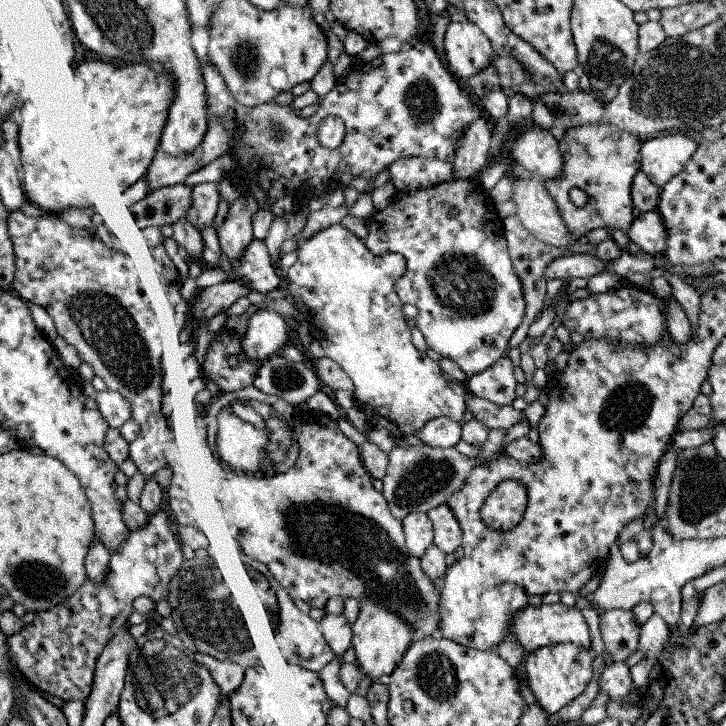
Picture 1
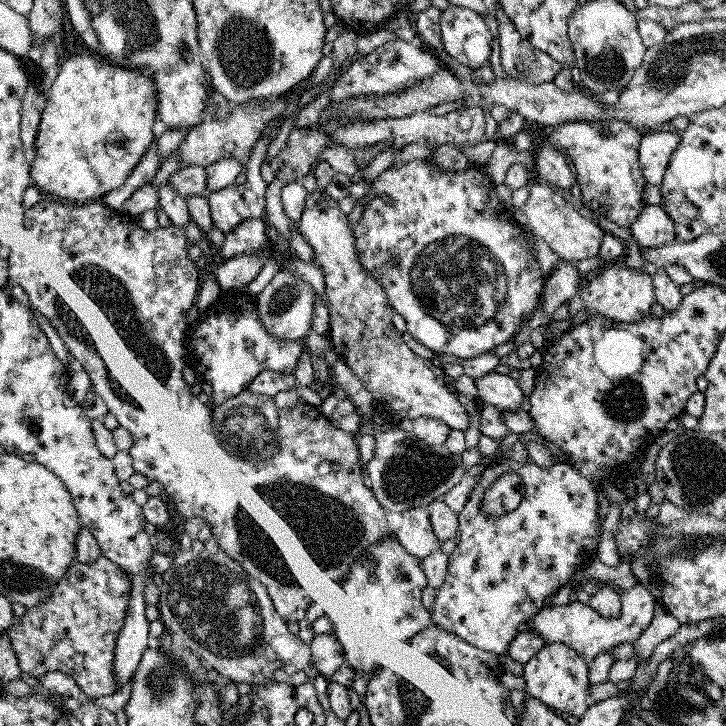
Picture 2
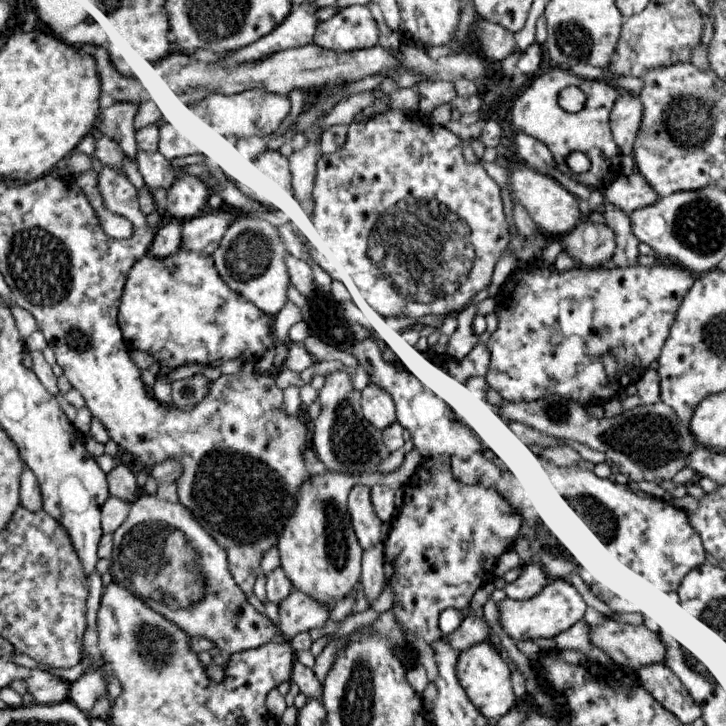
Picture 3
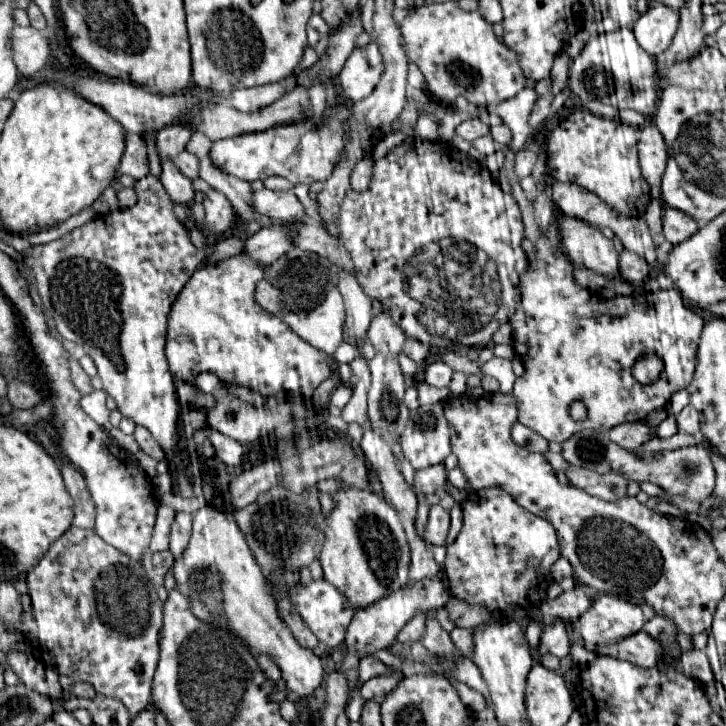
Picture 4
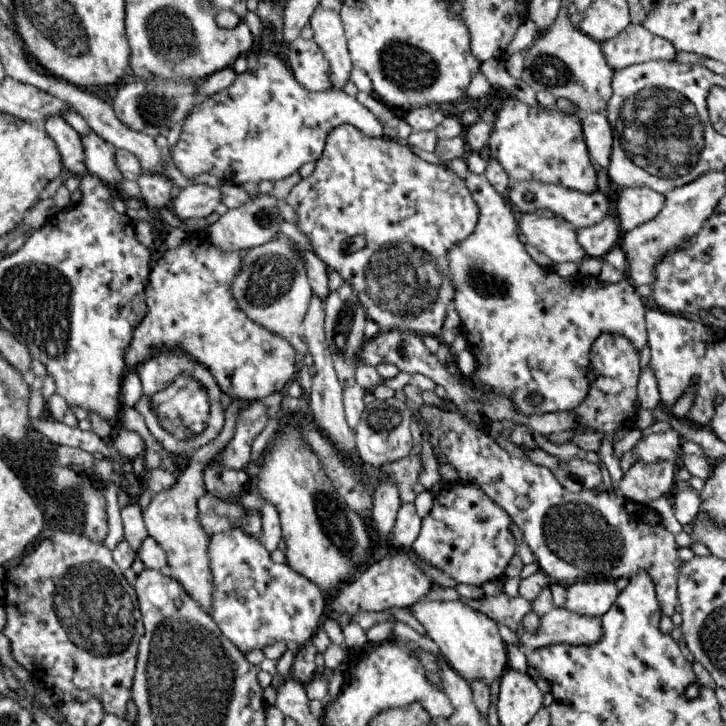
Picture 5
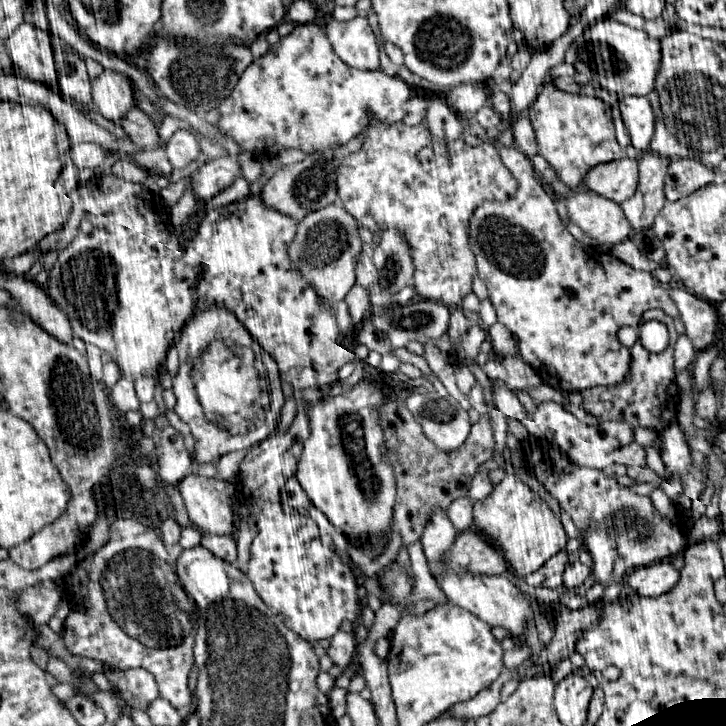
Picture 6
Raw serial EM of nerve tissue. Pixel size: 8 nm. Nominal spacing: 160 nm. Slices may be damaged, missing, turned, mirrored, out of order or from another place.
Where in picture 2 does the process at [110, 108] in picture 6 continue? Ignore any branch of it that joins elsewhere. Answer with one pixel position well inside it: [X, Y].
[229, 207]

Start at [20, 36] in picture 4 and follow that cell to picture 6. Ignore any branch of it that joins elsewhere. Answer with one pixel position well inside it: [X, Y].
[31, 49]

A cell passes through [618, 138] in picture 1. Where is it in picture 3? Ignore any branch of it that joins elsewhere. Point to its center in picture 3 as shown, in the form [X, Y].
[535, 113]

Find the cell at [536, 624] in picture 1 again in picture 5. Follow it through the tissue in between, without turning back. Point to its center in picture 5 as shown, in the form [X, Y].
[591, 599]

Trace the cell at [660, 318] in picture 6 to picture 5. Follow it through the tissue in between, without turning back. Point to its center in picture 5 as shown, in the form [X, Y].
[611, 400]

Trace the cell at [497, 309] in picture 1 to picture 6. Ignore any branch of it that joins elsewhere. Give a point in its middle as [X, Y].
[383, 186]

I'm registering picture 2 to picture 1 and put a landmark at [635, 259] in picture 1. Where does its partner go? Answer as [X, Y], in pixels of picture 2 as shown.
[636, 255]

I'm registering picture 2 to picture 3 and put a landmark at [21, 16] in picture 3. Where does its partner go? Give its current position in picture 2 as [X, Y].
[70, 42]

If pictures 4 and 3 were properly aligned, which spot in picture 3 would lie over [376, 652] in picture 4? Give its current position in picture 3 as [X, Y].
[322, 623]

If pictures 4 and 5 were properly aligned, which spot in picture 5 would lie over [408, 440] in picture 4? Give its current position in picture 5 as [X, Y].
[370, 435]

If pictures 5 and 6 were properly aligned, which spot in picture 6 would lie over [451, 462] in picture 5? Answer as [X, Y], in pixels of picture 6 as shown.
[506, 452]

